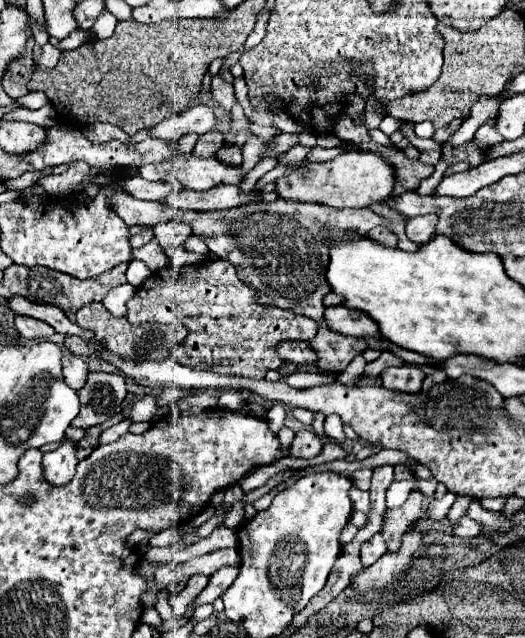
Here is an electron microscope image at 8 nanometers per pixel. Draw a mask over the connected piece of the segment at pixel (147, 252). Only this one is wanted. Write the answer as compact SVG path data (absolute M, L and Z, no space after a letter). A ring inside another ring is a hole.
M153 238L149 244L141 246L141 248L133 248L131 258L137 258L141 262L145 262L149 266L151 272L157 272L161 268L167 266L167 256L165 252L159 248L159 242Z

